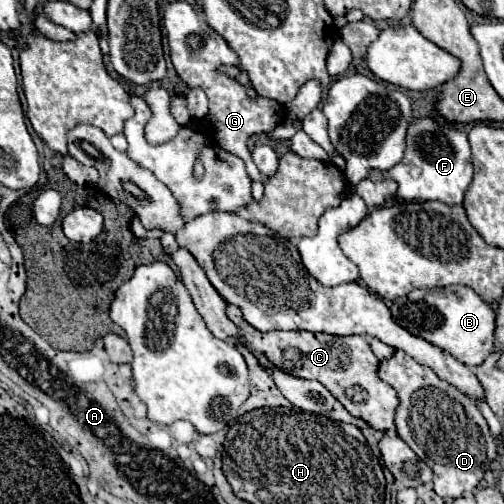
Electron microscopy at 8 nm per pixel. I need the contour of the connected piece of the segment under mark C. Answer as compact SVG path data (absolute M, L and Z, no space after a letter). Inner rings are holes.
M237 306L227 308L227 316L231 318L233 324L239 328L239 342L245 344L259 360L261 366L277 366L289 372L291 376L297 378L309 378L309 380L319 380L345 408L351 416L365 420L371 424L375 430L387 432L395 430L395 410L399 406L397 392L393 386L383 382L379 378L379 360L371 352L367 340L363 336L331 336L331 334L313 334L313 332L303 332L303 330L273 330L273 332L259 332L251 324L247 324L241 316L241 310ZM287 354L297 354L287 356ZM293 364L291 368L285 368Z

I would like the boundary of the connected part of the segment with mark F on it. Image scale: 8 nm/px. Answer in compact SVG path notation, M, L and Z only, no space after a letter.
M441 118L413 120L407 130L407 148L403 160L391 170L371 170L369 174L371 180L379 180L381 176L389 176L399 182L399 200L437 200L447 206L461 206L465 200L465 192L473 182L473 164L467 134L455 126L449 126Z

